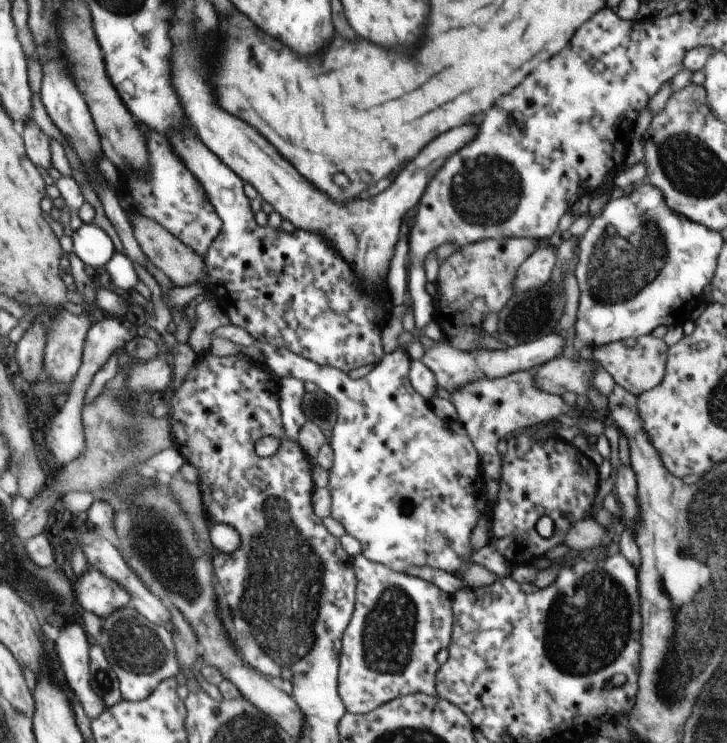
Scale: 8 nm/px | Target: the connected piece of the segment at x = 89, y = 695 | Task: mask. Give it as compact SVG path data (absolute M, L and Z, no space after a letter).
M81 621L71 622L60 629L59 637L56 640L56 651L64 670L64 676L68 680L68 685L76 692L80 703L89 718L99 718L105 712L105 702L101 702L90 683L90 664L91 664L91 645L93 644L91 637L83 629Z

